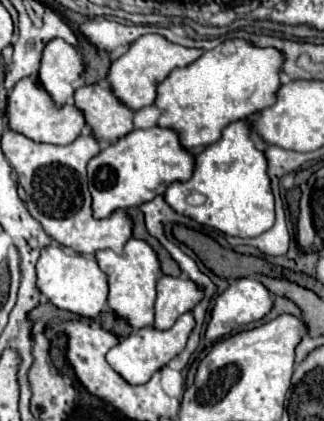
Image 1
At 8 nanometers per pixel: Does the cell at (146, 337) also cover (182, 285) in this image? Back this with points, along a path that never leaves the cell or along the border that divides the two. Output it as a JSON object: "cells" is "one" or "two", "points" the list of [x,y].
{"cells":"two","points":[[153,325],[157,329],[167,330],[176,323],[176,320],[178,320],[178,318],[182,316],[182,314],[192,311]]}

